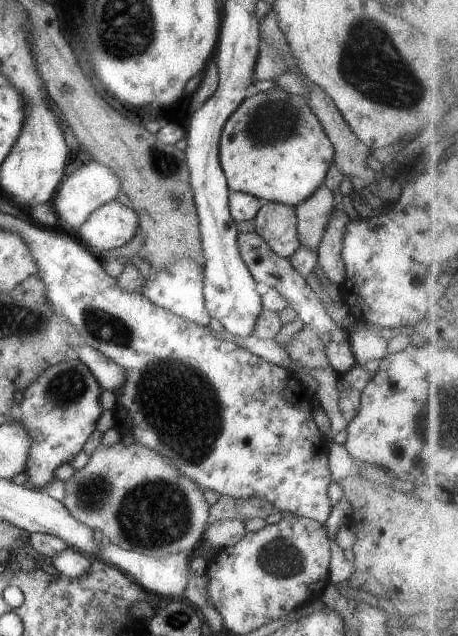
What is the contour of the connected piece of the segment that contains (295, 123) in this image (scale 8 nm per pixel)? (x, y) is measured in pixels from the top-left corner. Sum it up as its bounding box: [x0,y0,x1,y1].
[219,89,334,207]

